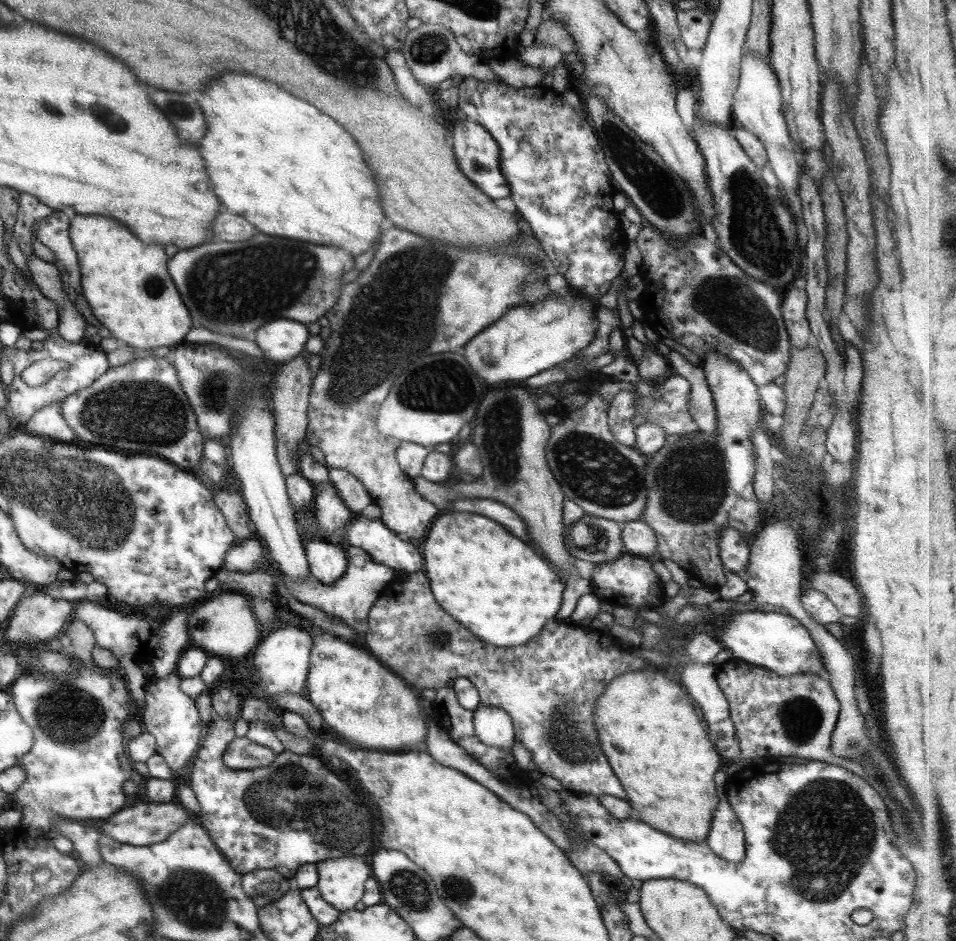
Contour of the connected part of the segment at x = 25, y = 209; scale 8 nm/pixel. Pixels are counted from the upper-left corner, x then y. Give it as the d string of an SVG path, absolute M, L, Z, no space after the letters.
M18 193L16 199L17 215L12 226L15 244L24 256L35 256L35 236L31 235L33 224L35 220L43 219L55 211L24 193Z

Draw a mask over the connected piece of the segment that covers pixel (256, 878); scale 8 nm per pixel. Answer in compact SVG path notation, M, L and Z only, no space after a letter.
M253 870L242 874L241 888L256 907L262 907L277 900L284 892L293 887L293 881L274 870Z

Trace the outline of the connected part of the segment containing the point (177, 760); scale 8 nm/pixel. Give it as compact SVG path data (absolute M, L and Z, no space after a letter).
M175 673L161 679L153 678L144 688L144 709L135 718L140 731L151 734L156 742L156 753L176 774L181 771L196 755L200 746L201 721L190 696L179 689L181 678Z

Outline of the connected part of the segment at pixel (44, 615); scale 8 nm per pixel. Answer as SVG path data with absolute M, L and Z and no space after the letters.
M44 588L27 589L19 595L10 615L4 624L4 640L9 642L25 642L29 638L37 638L37 640L49 640L61 635L61 628L67 624L69 614L71 614L71 601L65 599L55 599L46 595Z

